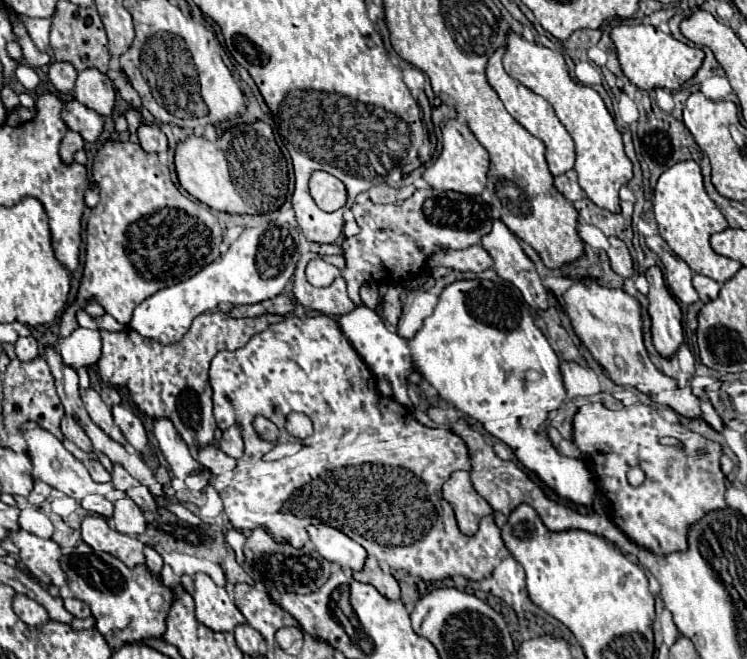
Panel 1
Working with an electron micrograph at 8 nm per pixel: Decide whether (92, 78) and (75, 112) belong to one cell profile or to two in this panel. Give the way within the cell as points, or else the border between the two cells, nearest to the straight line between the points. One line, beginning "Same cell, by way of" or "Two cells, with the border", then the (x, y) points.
Two cells, with the border (73, 98), (83, 103), (84, 106), (87, 106), (88, 110), (95, 110), (96, 114), (104, 116)

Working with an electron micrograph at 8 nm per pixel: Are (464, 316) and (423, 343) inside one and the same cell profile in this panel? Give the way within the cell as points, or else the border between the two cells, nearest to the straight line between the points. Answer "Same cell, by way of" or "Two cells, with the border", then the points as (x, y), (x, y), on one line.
Same cell, by way of (442, 332)

